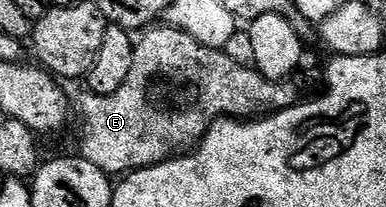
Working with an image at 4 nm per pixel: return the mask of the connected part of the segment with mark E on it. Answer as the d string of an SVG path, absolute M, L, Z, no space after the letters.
M171 27L156 28L149 28L143 34L145 37L136 41L134 64L130 67L130 75L127 77L126 83L122 83L122 87L118 87L118 91L114 91L114 95L98 95L97 93L85 92L83 94L84 98L80 101L80 149L78 149L78 153L79 156L85 157L90 163L94 163L94 167L98 167L104 173L127 175L135 170L148 169L152 165L157 165L163 161L171 161L174 157L182 157L186 153L191 153L200 144L200 140L208 134L208 128L215 121L221 119L259 119L268 116L270 113L281 113L284 109L289 109L291 105L297 104L295 80L271 81L266 79L254 67L234 63L234 60L230 59L223 49L211 49L202 43L198 43L198 39L186 35L186 31Z

